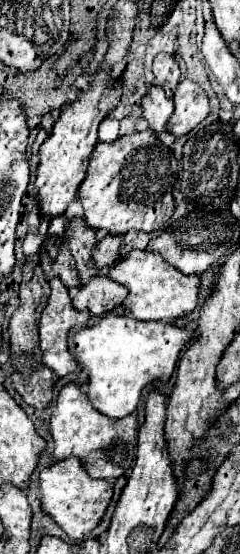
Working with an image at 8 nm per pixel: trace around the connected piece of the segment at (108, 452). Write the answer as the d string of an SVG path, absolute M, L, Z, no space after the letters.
M68 383L60 391L60 397L56 401L56 417L52 417L50 431L56 441L54 457L78 457L86 467L88 475L94 479L118 479L126 473L126 469L134 465L138 417L128 415L120 421L104 417L102 413L98 413L98 409L94 409L94 405L90 405L86 393L74 383Z

